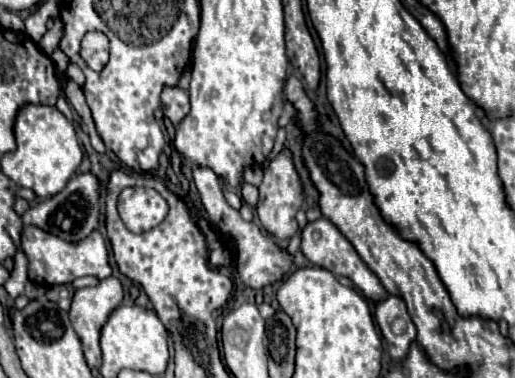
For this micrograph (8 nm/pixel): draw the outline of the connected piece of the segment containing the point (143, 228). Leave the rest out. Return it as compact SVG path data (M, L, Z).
M135 186L119 194L119 214L133 234L147 232L167 216L167 200L153 188Z

